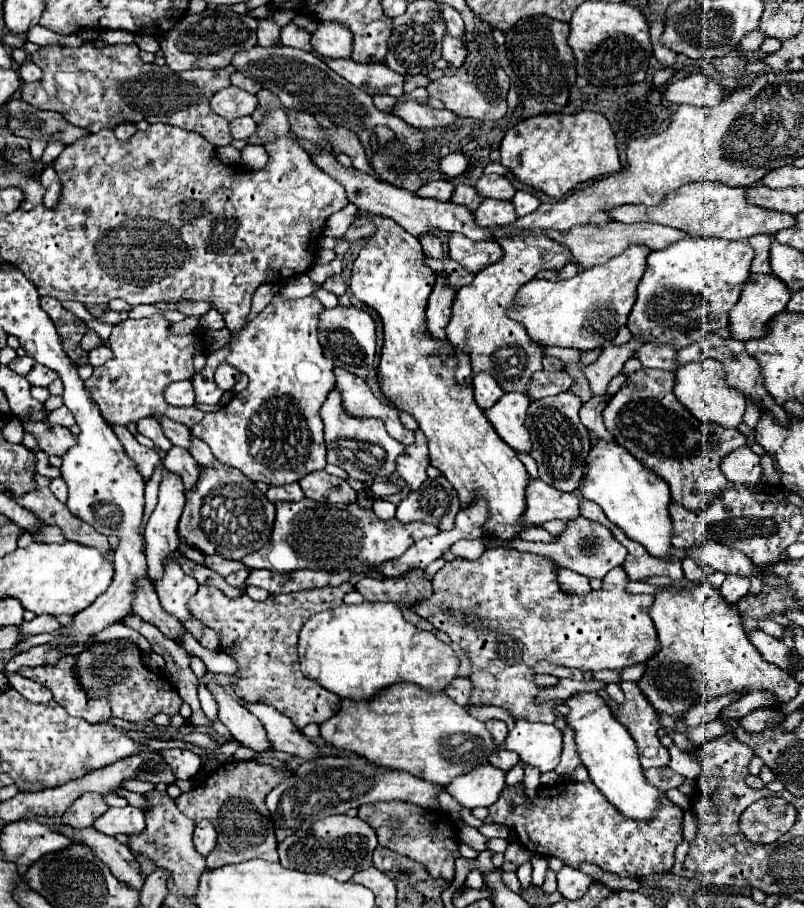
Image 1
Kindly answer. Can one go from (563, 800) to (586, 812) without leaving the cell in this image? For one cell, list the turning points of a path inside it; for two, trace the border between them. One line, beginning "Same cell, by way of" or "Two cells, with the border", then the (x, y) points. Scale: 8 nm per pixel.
Same cell, by way of (577, 803)

